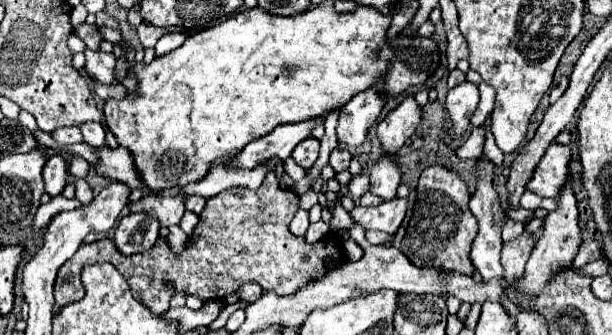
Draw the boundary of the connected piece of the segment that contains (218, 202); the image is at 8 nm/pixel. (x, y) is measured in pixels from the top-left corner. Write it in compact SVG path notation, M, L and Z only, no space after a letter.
M267 171L265 181L259 189L247 189L247 187L233 187L227 189L215 197L207 199L205 209L199 215L199 223L193 229L191 237L187 239L187 247L183 253L173 255L171 247L167 243L167 239L157 239L157 243L143 253L135 253L125 257L123 253L119 253L119 249L115 247L115 243L111 239L101 239L101 241L93 241L93 243L83 243L75 257L71 257L71 261L67 261L67 265L63 265L63 269L59 269L59 277L55 281L55 305L53 311L59 311L63 305L75 303L79 299L85 297L85 289L81 283L81 271L85 265L95 265L101 261L113 263L115 269L125 277L125 281L129 283L133 297L137 301L141 301L151 313L161 315L165 313L165 309L169 307L169 299L163 291L163 281L173 281L175 283L175 291L187 295L197 295L203 301L209 299L225 299L227 295L235 293L241 287L241 281L253 281L259 283L265 291L273 291L277 295L291 295L295 291L299 291L303 285L317 281L319 277L325 277L329 271L329 263L341 263L341 243L337 235L329 235L321 241L315 243L307 243L305 237L297 237L289 231L289 223L295 217L295 213L299 211L299 197L289 191L289 189L281 189L279 181L277 181L277 173L275 171Z

